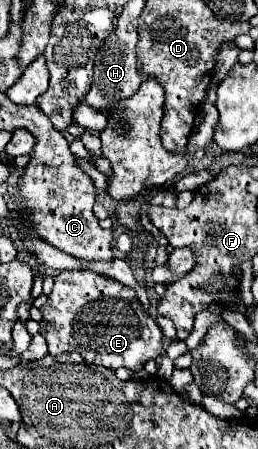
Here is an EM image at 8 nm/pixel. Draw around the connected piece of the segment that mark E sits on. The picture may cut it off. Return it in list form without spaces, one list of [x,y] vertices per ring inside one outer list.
[[[62,271],[54,277],[54,289],[40,311],[40,335],[44,335],[52,357],[76,351],[90,365],[140,371],[146,361],[164,353],[164,333],[142,311],[136,291],[94,271]]]

